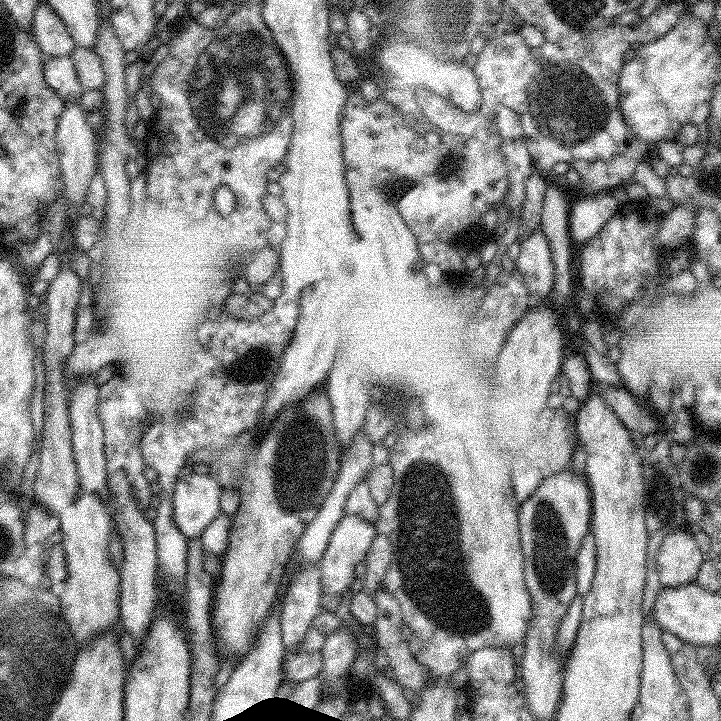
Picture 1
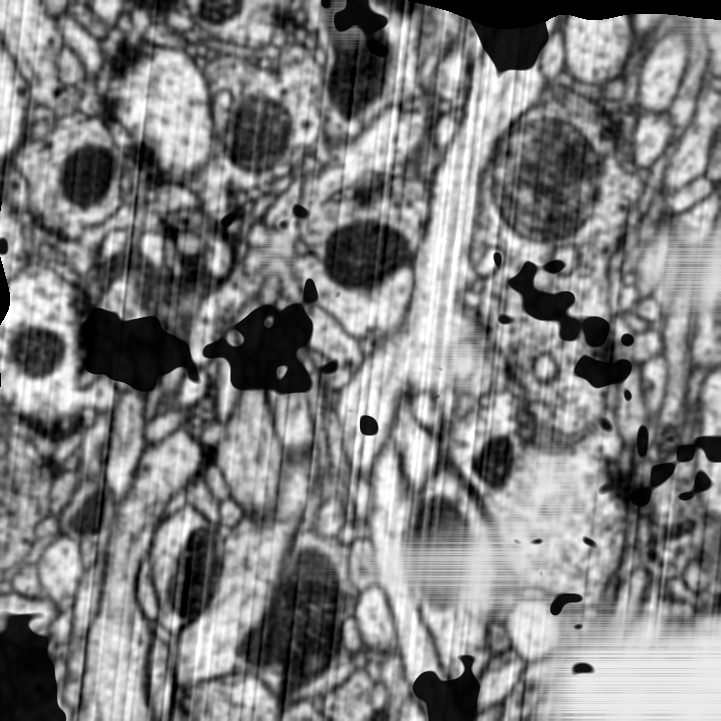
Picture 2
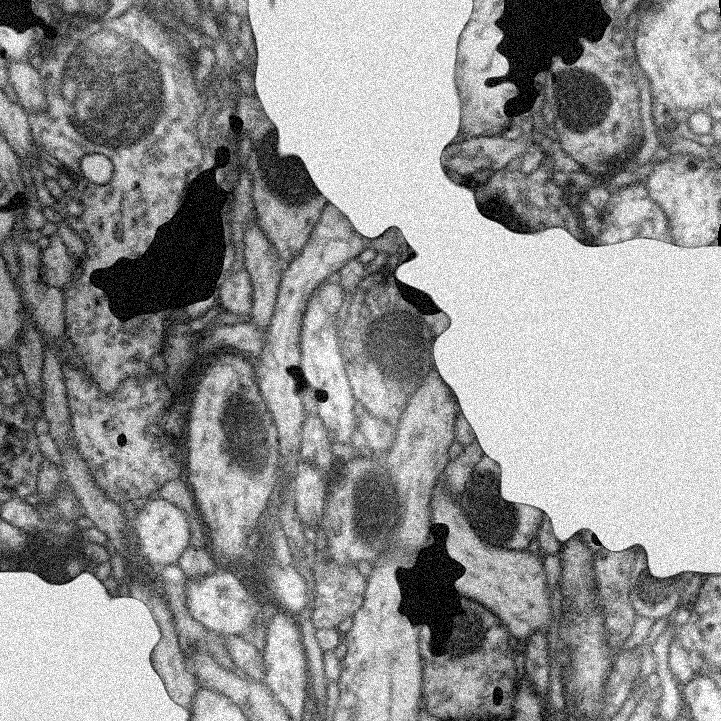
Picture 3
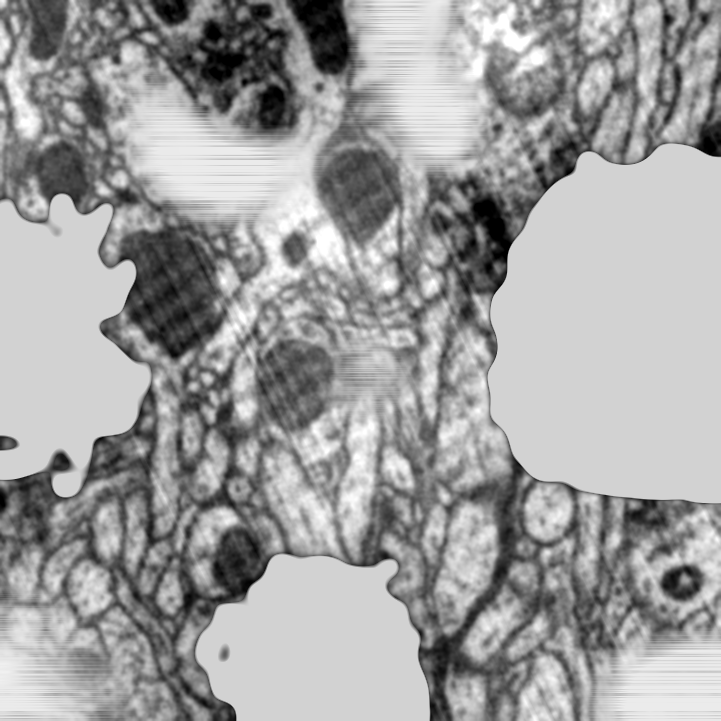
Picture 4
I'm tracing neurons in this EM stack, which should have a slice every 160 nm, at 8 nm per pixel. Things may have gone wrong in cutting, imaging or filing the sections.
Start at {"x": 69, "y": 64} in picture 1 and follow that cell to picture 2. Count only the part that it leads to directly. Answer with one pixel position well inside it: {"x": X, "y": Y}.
{"x": 691, "y": 229}

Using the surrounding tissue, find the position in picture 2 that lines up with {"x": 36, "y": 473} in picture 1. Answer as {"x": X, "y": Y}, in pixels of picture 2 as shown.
{"x": 671, "y": 591}

